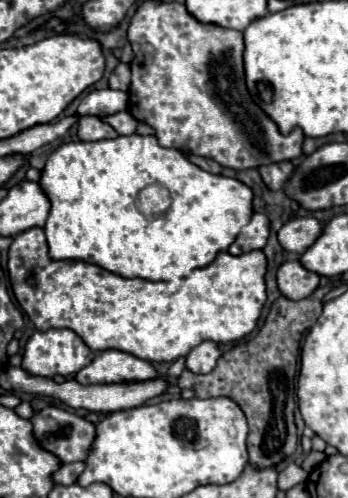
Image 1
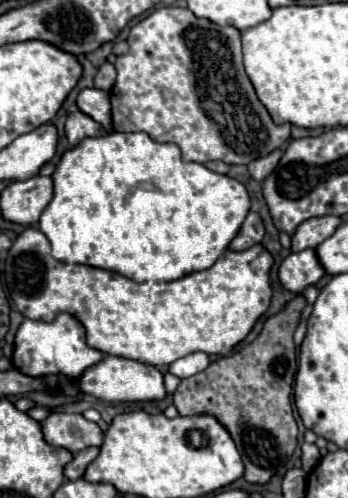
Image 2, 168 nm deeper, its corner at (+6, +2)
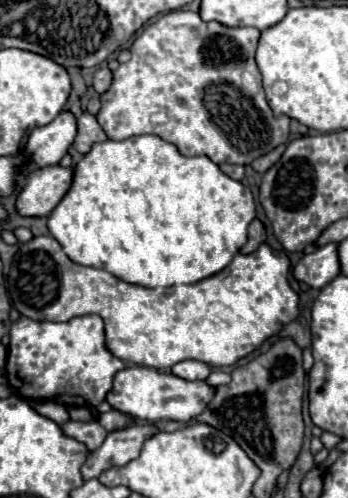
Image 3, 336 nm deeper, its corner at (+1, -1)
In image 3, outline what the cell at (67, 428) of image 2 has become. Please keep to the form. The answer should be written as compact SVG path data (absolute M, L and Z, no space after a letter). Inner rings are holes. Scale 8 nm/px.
M69 420L69 422L61 424L61 430L65 436L83 442L89 452L99 448L103 444L103 440L107 438L107 430L97 420L89 420L89 422Z

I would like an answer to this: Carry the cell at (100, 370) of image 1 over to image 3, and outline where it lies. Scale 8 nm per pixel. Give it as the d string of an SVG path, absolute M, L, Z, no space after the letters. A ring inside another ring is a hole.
M129 364L123 370L115 374L113 388L107 392L107 402L113 410L119 410L129 416L137 416L143 420L177 420L177 422L189 422L191 418L199 416L207 408L207 402L211 400L215 388L205 382L187 382L183 378L177 378L173 374L163 374L155 368Z

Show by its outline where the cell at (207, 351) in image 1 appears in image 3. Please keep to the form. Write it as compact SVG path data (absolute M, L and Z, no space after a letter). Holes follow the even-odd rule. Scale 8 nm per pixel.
M183 360L171 368L171 372L183 380L205 380L211 374L211 368L199 360Z

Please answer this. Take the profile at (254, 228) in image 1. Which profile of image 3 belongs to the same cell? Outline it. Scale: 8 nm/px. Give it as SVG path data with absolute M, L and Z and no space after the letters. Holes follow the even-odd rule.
M255 218L255 220L251 222L251 226L249 226L249 240L247 240L247 244L241 248L241 254L251 254L251 252L255 252L263 242L265 242L265 228L263 228L261 220Z

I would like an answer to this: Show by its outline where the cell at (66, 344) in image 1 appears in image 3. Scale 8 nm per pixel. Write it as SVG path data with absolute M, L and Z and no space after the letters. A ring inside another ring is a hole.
M97 314L75 316L67 322L35 322L21 316L19 322L11 326L11 342L5 374L9 384L23 396L31 400L53 400L67 406L97 406L105 400L105 394L111 390L113 376L125 366L105 348L103 320Z

